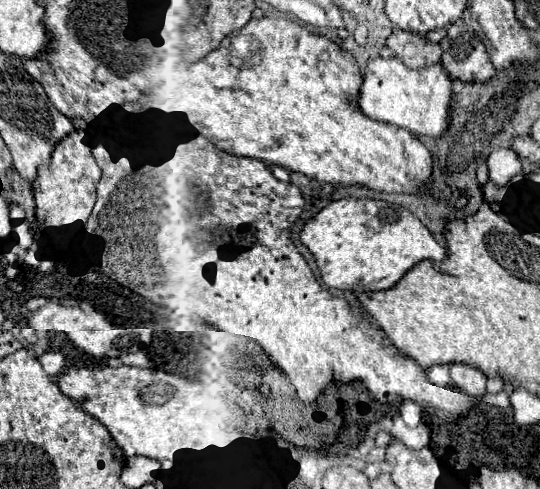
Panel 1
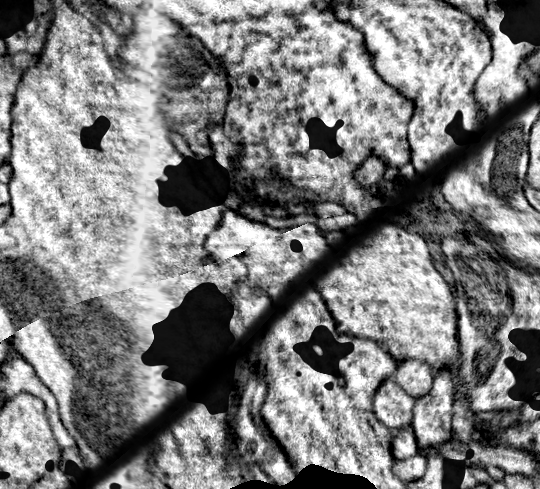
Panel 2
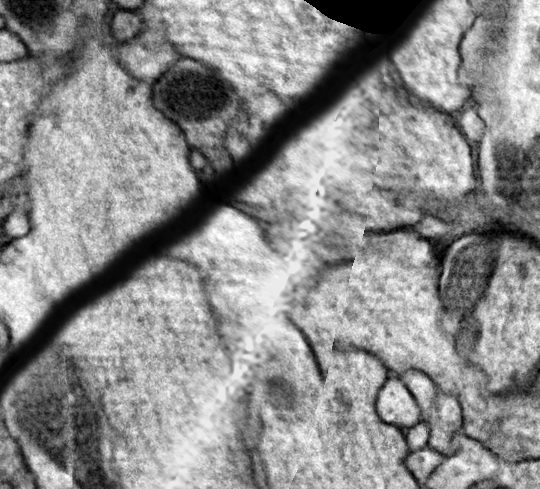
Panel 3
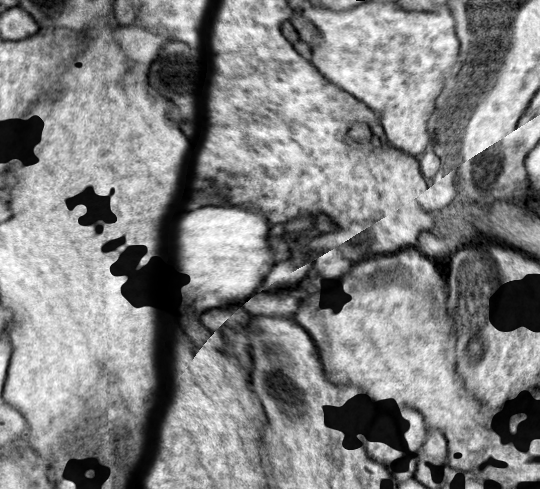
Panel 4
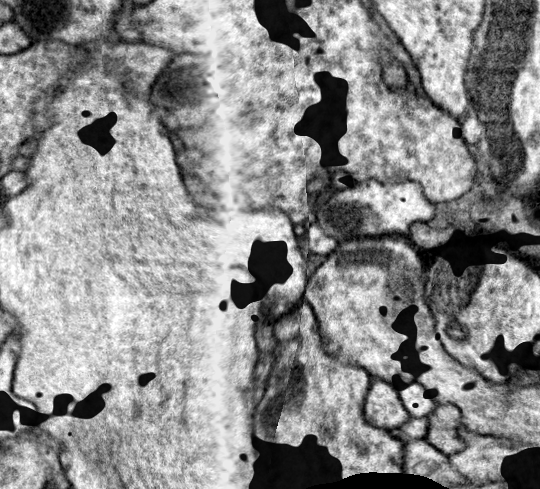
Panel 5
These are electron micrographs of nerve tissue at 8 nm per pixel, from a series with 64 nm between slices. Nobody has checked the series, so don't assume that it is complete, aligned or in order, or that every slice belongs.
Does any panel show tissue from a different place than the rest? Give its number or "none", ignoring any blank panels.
1

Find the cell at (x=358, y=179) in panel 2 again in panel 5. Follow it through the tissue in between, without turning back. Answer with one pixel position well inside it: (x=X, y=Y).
(x=394, y=72)

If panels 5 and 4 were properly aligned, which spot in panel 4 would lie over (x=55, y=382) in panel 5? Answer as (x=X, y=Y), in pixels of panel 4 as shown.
(x=50, y=382)

